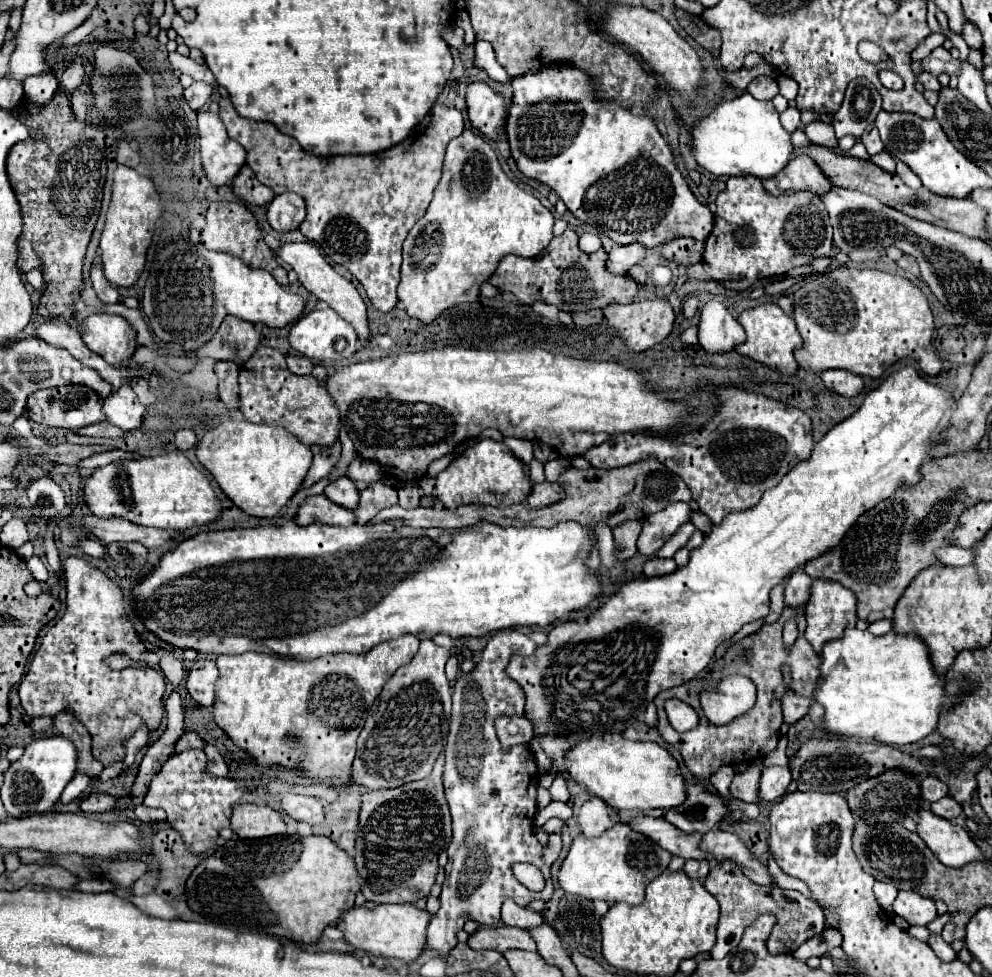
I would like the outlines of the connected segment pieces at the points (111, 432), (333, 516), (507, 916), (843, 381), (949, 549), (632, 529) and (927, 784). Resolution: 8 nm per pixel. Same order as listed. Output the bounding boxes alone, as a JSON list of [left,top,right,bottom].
[[75,420,125,438],[295,494,357,526],[501,900,544,930],[821,370,863,398],[937,546,975,566],[613,520,643,558],[921,776,949,802]]

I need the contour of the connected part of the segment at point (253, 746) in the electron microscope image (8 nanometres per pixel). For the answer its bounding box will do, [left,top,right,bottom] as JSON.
[213,636,419,786]

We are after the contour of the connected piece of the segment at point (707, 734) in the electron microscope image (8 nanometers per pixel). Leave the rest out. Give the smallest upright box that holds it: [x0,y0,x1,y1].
[655,608,819,780]

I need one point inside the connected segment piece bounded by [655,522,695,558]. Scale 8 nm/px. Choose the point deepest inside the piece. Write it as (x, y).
(681, 537)

